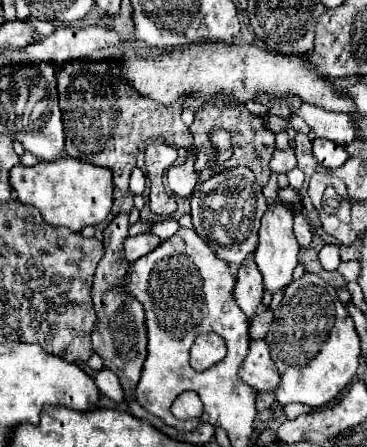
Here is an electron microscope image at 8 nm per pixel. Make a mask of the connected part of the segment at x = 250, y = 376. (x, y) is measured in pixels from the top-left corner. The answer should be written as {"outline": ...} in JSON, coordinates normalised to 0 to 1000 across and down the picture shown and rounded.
{"outline":[[[717,758],[678,763],[678,785],[651,826],[651,843],[673,852],[695,875],[744,875],[760,861],[760,834],[738,808],[733,776]]]}

